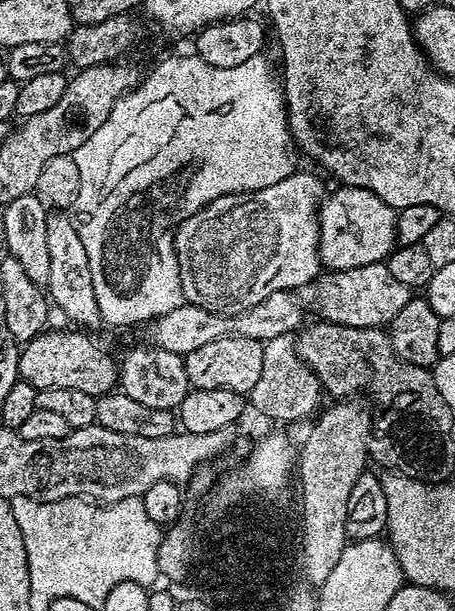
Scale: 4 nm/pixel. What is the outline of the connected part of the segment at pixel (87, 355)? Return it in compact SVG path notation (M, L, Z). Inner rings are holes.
M53 329L45 330L44 334L39 335L38 337L34 337L30 340L30 342L23 344L20 347L20 373L19 378L23 380L23 382L29 383L30 385L34 385L37 391L41 391L42 389L78 389L81 393L90 393L91 395L95 395L97 397L101 395L109 394L119 384L120 382L120 368L118 366L117 360L112 360L110 356L107 355L106 352L103 351L100 347L95 347L94 344L91 343L90 340L87 339L87 334L80 332L76 329L71 329L72 331L52 331Z

